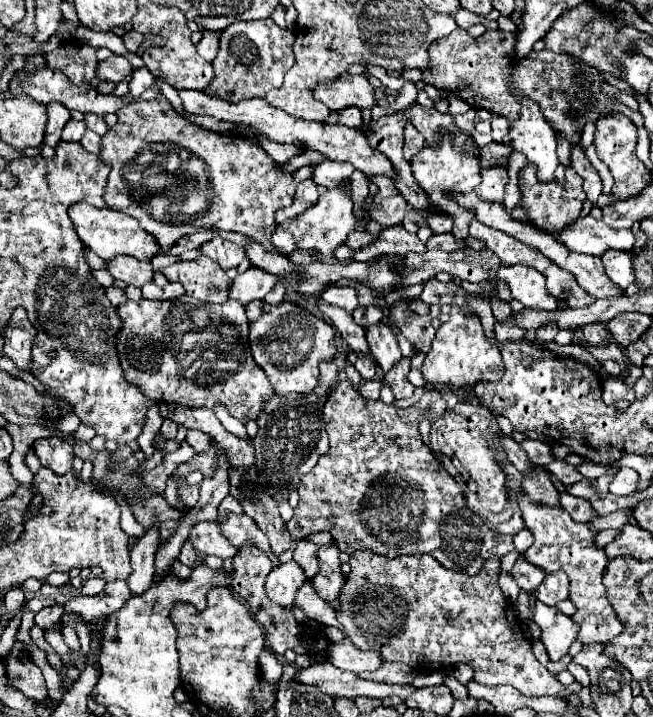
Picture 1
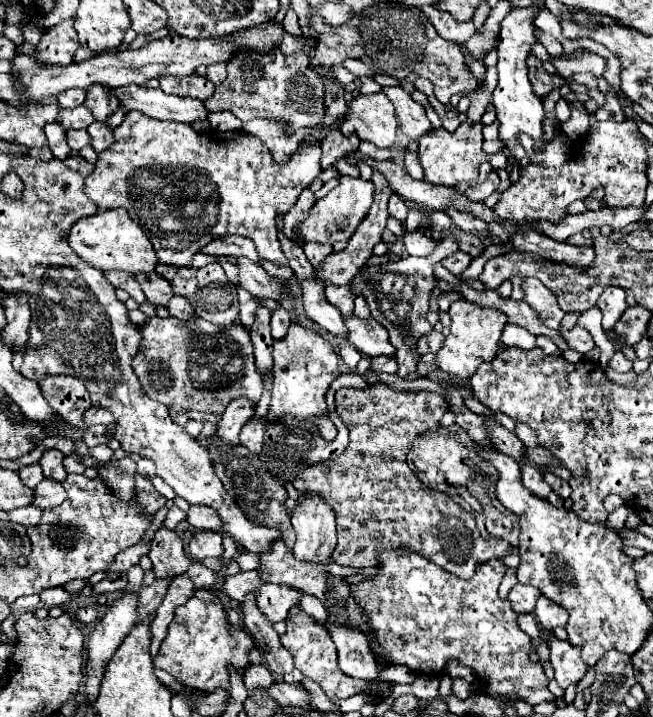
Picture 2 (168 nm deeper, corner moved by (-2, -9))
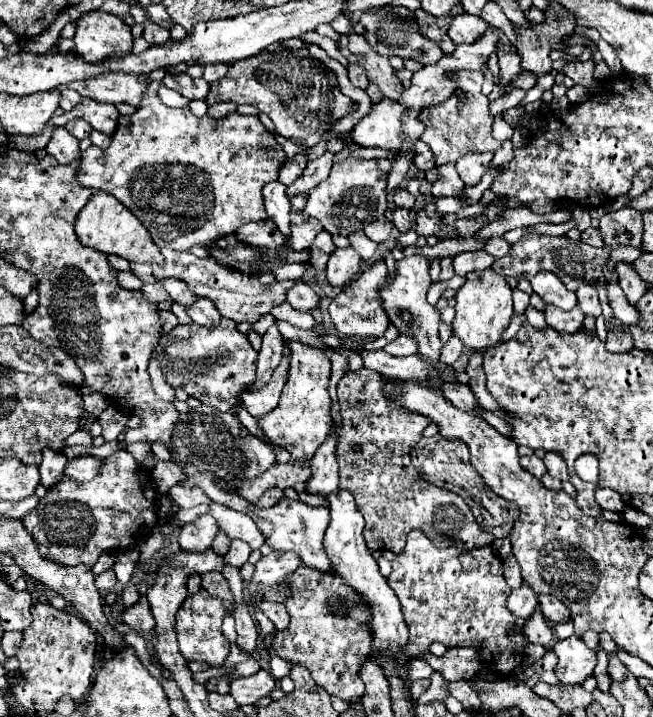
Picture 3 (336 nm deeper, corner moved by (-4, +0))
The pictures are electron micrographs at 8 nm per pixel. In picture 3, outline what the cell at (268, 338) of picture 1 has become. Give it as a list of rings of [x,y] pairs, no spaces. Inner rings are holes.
[[[290,342],[290,350],[292,350],[292,362],[290,362],[290,374],[288,374],[288,382],[282,390],[282,398],[280,404],[270,412],[264,414],[262,418],[256,418],[260,430],[264,432],[264,436],[268,438],[268,442],[272,446],[284,448],[290,452],[290,462],[282,464],[276,462],[274,466],[270,466],[266,472],[260,474],[260,478],[252,478],[252,480],[218,480],[222,482],[222,486],[226,486],[226,490],[234,490],[236,494],[242,494],[242,498],[250,500],[250,502],[258,502],[258,498],[270,490],[270,488],[294,488],[298,492],[298,500],[308,504],[308,506],[326,506],[328,508],[328,500],[322,494],[310,494],[306,490],[306,482],[310,478],[310,460],[316,452],[316,448],[326,440],[328,432],[330,432],[330,396],[328,396],[328,380],[330,380],[330,360],[326,358],[326,354],[322,350],[310,348],[302,342]]]

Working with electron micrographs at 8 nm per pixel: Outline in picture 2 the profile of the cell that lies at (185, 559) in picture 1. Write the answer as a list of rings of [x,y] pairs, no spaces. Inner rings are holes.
[[[192,563],[192,567],[188,567],[186,575],[194,581],[196,589],[210,589],[216,583],[216,573],[212,569],[208,569],[202,563]]]

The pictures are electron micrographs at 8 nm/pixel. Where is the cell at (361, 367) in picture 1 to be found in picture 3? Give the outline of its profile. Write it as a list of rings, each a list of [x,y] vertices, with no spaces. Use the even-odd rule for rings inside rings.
[[[400,334],[394,342],[390,342],[384,348],[388,354],[392,356],[408,356],[408,354],[418,354],[418,346],[414,346],[412,338],[406,338],[404,334]]]

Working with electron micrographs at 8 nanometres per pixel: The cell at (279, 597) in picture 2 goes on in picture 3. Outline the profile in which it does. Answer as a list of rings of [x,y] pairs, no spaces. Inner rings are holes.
[[[260,602],[260,610],[268,616],[268,620],[274,624],[278,632],[286,630],[288,626],[288,614],[280,602]]]

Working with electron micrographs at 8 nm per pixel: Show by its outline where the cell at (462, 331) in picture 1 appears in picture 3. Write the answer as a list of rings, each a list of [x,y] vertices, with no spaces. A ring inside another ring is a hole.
[[[486,268],[482,272],[466,274],[466,282],[456,292],[456,318],[452,322],[454,334],[464,342],[466,348],[484,350],[500,342],[500,334],[506,330],[512,318],[512,288],[506,276]]]

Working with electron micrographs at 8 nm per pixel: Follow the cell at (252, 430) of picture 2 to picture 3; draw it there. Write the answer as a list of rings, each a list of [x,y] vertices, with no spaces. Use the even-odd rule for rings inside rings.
[[[286,346],[286,350],[282,352],[282,362],[280,366],[274,370],[270,382],[262,388],[256,388],[256,390],[246,390],[242,392],[242,406],[254,416],[262,416],[270,410],[274,410],[278,406],[278,400],[280,400],[280,394],[282,394],[282,388],[286,384],[286,374],[288,374],[288,368],[290,368],[290,348]]]

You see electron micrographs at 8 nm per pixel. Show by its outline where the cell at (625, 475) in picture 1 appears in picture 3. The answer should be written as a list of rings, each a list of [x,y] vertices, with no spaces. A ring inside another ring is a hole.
[[[598,488],[596,490],[596,502],[602,510],[610,510],[610,512],[622,512],[624,510],[624,502],[622,502],[620,494],[610,490],[610,488]]]

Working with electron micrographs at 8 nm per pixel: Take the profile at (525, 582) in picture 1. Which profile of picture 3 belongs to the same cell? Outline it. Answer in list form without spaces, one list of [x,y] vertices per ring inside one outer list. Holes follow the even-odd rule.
[[[522,586],[518,590],[512,590],[512,594],[508,596],[508,610],[516,616],[516,618],[530,618],[530,614],[536,610],[538,606],[538,596],[532,592],[530,586]]]

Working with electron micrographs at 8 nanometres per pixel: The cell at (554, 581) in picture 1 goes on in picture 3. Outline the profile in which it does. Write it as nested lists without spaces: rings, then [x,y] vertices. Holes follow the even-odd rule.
[[[542,594],[538,596],[540,600],[540,606],[542,606],[542,612],[544,616],[550,620],[550,622],[564,622],[564,620],[570,620],[570,610],[566,608],[566,604],[562,604],[558,598],[554,598],[552,594]]]

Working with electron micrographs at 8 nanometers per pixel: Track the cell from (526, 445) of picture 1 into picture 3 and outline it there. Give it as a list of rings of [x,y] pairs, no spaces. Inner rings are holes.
[[[444,382],[442,384],[442,394],[446,396],[448,402],[452,402],[456,408],[478,414],[478,410],[474,406],[478,406],[476,396],[470,392],[468,384],[460,384],[460,382]]]

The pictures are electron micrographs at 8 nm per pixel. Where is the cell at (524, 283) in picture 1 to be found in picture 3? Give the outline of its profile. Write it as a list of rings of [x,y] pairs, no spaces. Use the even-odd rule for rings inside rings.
[[[538,272],[532,280],[532,288],[534,292],[546,302],[546,304],[554,304],[562,310],[570,310],[576,306],[576,292],[566,290],[566,286],[562,286],[562,280],[556,278],[556,274],[552,272]]]

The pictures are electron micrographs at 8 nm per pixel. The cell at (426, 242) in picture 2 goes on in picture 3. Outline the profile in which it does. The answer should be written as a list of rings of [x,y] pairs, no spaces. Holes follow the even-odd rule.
[[[394,208],[394,212],[392,212],[392,224],[396,226],[398,232],[408,232],[408,228],[410,228],[410,210],[406,210],[406,208]]]

